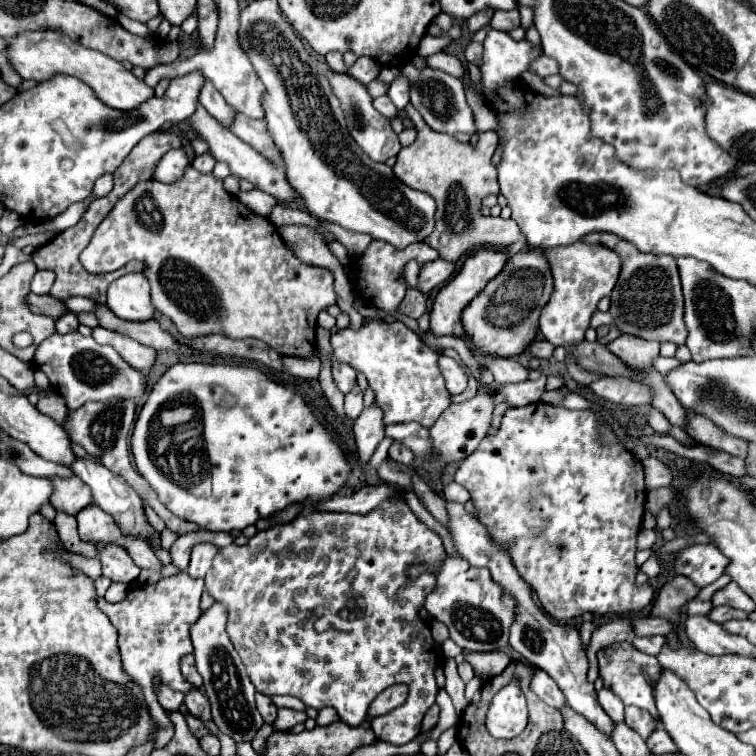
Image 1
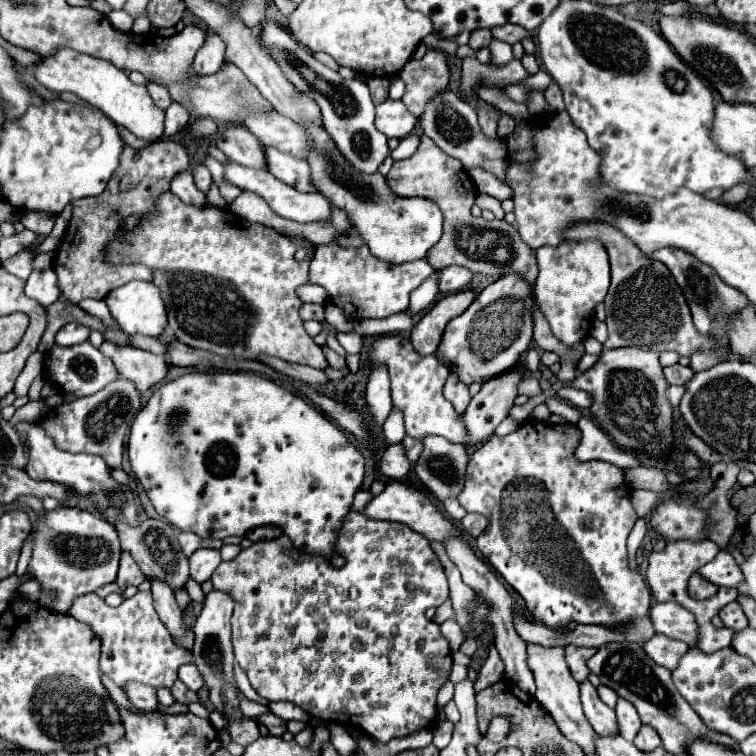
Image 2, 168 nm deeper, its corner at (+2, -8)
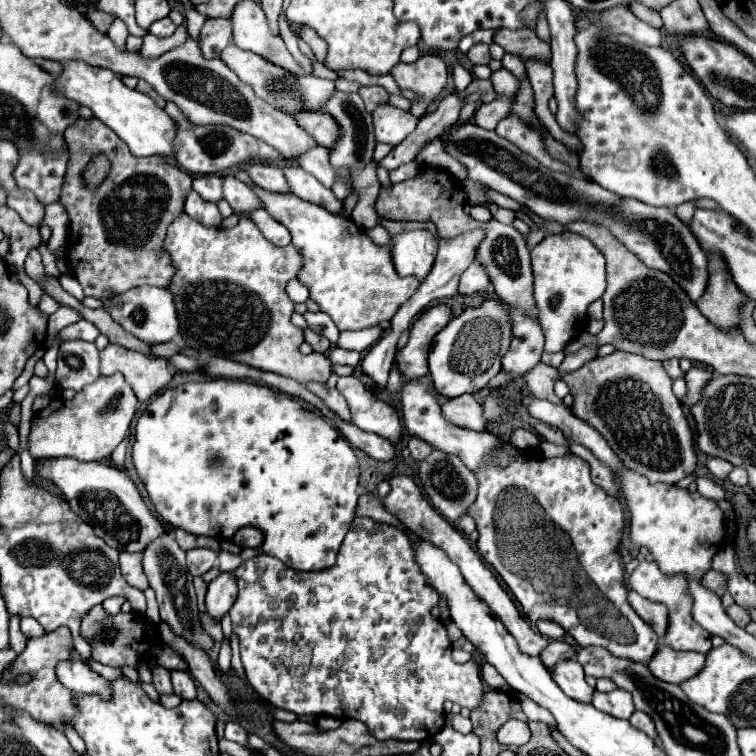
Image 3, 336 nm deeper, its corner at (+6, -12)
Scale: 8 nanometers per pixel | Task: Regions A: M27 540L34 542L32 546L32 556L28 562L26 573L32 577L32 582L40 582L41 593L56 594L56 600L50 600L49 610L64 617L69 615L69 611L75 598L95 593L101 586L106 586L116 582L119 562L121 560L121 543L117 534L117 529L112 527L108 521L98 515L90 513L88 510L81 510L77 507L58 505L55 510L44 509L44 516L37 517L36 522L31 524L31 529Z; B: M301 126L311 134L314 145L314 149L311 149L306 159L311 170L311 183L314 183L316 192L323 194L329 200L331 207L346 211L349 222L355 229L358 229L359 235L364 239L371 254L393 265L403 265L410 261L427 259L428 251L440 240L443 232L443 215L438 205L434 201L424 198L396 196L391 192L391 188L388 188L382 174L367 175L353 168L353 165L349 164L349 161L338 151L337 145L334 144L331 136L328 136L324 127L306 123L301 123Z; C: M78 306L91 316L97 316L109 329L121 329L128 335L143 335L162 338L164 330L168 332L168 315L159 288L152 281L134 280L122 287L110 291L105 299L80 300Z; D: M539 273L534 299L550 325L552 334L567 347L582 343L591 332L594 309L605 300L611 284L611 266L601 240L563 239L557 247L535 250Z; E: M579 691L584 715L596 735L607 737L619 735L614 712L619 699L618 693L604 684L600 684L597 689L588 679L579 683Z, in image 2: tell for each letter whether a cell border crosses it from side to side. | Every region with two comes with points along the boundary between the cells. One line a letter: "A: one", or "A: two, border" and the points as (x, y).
A: one
B: one
C: two, border (104, 299), (103, 301), (107, 305), (110, 315), (119, 328)
D: one
E: two, border (597, 689), (598, 697), (613, 709)

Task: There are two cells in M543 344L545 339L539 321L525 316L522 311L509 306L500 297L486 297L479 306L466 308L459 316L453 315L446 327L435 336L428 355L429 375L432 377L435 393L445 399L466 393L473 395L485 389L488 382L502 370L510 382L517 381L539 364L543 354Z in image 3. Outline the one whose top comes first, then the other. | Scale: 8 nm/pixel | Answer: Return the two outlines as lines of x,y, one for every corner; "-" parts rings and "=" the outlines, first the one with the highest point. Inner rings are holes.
486,297
479,306
466,308
459,316
453,315
446,327
438,332
428,355
428,364
435,393
440,398
447,399
466,393
473,395
485,389
488,382
502,371
501,360
508,352
513,337
513,324
509,311
509,304
500,297
=
510,306
513,324
511,346
501,360
501,369
510,382
521,379
523,375
539,364
543,354
544,335
539,321
525,316
518,308

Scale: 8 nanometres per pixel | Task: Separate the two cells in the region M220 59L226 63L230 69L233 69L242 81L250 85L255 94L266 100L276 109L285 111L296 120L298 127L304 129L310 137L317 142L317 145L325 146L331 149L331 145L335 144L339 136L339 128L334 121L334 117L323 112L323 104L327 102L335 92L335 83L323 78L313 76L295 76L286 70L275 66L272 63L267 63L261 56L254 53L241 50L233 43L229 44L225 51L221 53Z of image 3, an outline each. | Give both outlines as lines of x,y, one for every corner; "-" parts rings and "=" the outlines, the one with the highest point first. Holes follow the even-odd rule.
233,43
225,48
225,51
221,53
220,59
230,69
233,69
241,77
242,81
246,81
246,84
252,87
255,94
261,100
266,100
268,104
273,105
276,109
283,111
296,111
299,109
323,111
323,104
335,92
334,81
318,78
317,76
313,76
313,74
295,76
295,74
290,74
290,72
279,68
279,66
267,63
267,60
264,60
261,56
247,52
247,50
241,50
241,48
238,48
=
296,110
285,111
296,120
298,127
304,129
310,137
317,142
317,145
331,149
339,136
339,128
334,117
318,110

